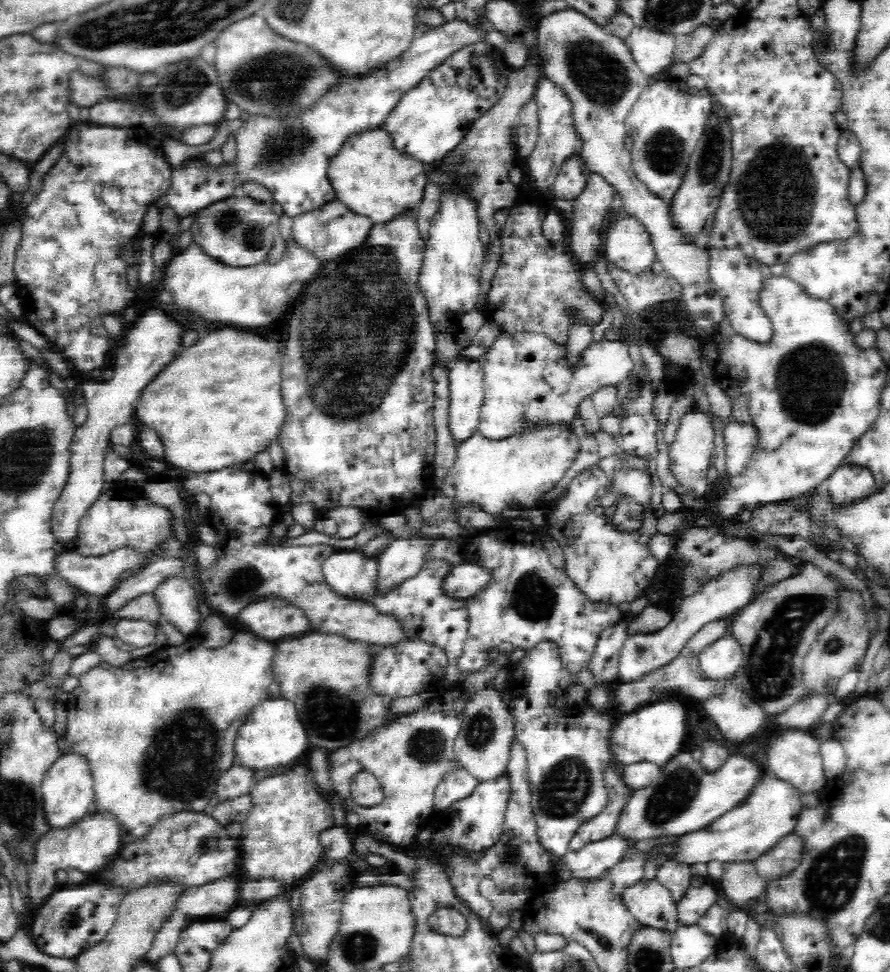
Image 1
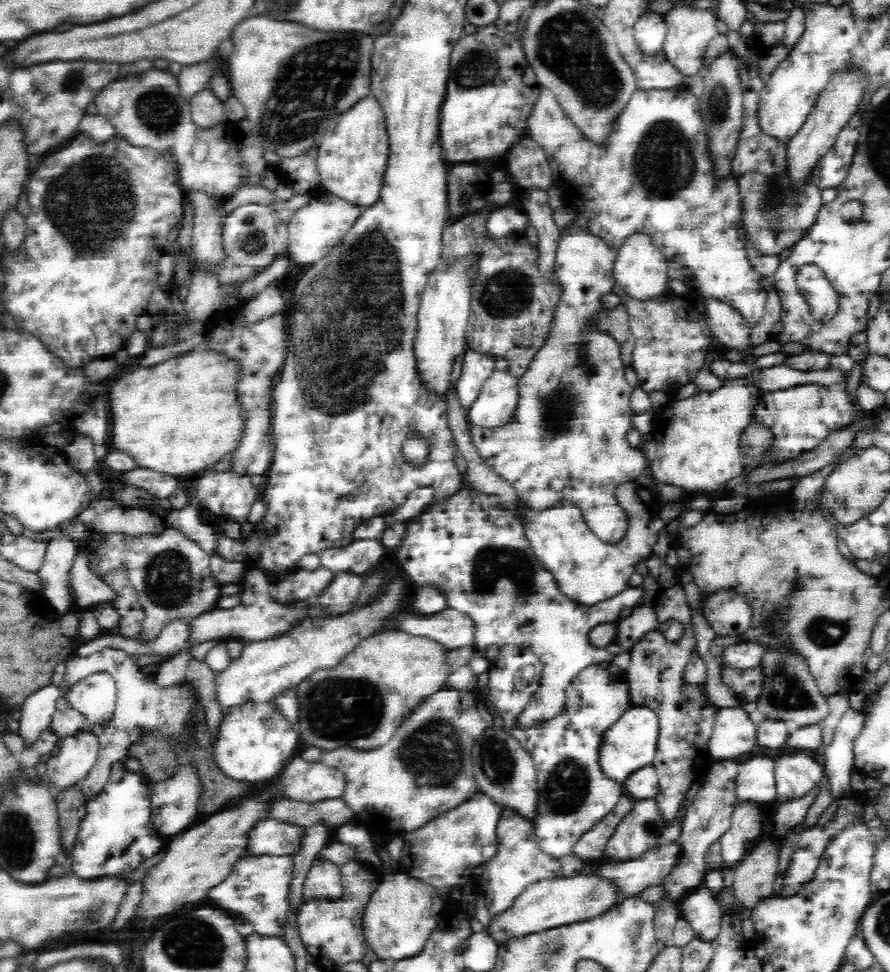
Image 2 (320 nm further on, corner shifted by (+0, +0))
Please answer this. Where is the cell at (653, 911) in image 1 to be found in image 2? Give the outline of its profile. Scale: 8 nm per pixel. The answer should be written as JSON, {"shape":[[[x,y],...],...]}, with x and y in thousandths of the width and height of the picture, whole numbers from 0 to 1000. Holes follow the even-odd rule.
{"shape":[[[674,898],[609,905],[592,912],[589,918],[578,926],[575,934],[564,938],[562,942],[553,943],[545,958],[564,972],[573,964],[587,965],[593,961],[619,957],[628,953],[658,949],[670,942],[676,942],[685,934],[699,930],[701,926],[703,926],[703,921],[699,919],[699,915],[685,902],[674,900]]]}

